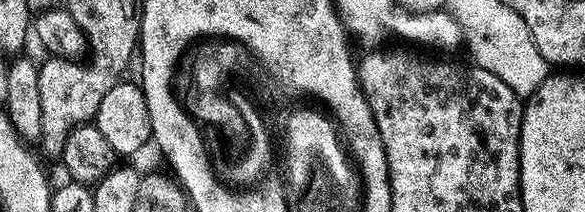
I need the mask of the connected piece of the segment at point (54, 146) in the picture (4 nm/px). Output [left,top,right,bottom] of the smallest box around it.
[39,58,115,158]

